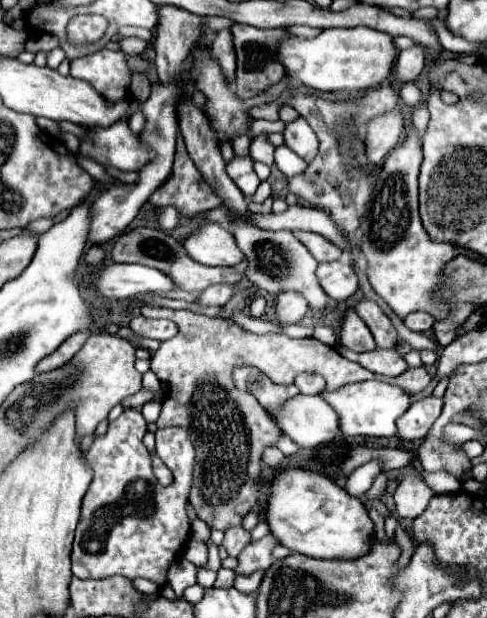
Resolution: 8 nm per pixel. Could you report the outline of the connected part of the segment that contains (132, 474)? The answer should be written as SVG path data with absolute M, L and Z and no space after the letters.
M135 408L123 410L123 414L109 424L107 434L95 440L87 452L87 464L93 470L93 480L83 498L81 520L73 542L73 574L77 578L109 578L119 574L129 580L147 578L157 586L163 586L167 582L167 568L181 554L185 542L189 540L191 524L185 512L189 494L185 494L185 490L173 490L173 486L163 488L157 482L151 470L151 454L143 444L145 432L147 422L141 412Z

